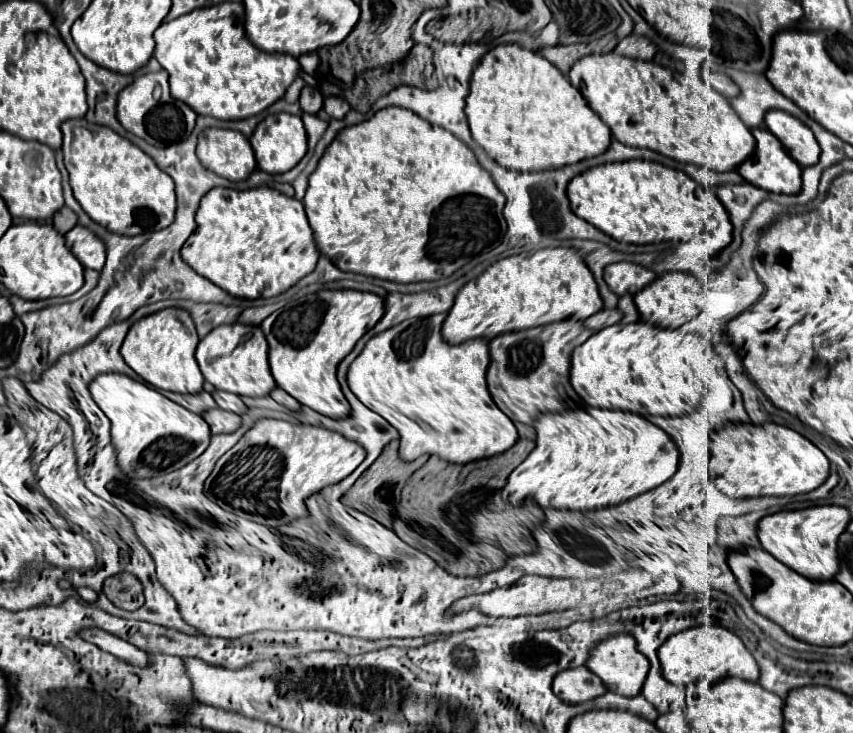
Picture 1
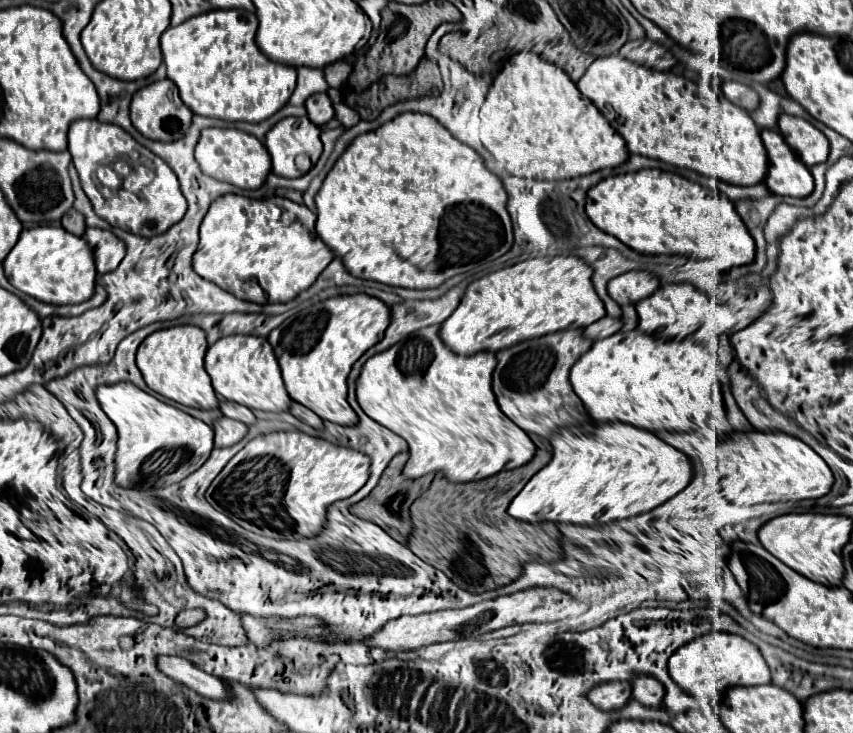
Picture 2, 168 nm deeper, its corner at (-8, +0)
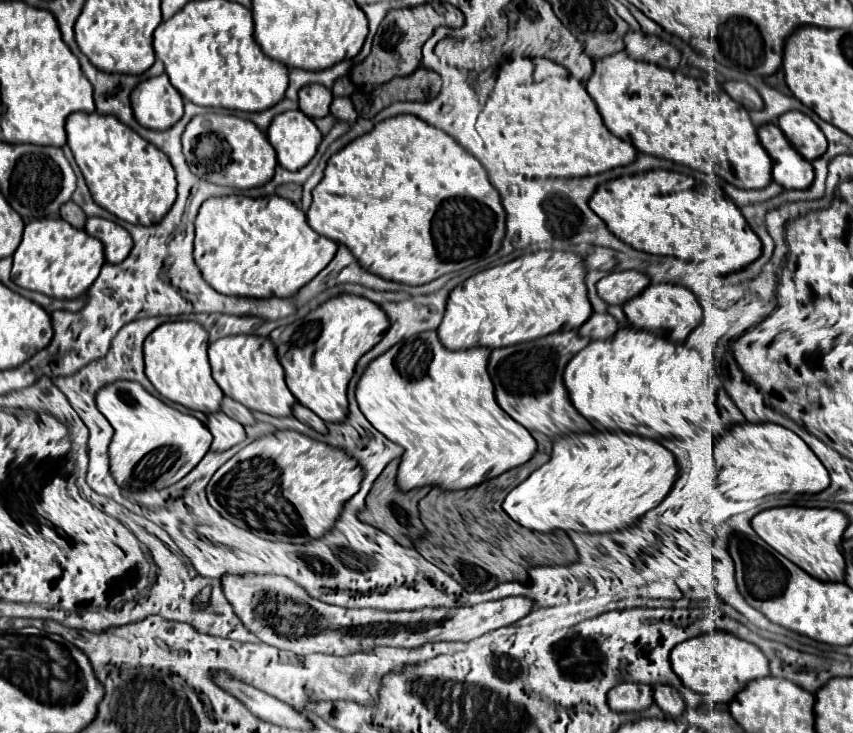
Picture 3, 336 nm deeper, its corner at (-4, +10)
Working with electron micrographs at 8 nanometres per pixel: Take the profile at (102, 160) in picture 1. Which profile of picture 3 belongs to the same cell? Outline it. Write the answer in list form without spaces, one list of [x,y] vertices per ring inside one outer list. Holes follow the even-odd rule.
[[[76,112],[66,122],[68,146],[74,152],[94,202],[120,220],[130,224],[152,226],[160,222],[176,200],[174,168],[164,152],[140,138],[132,128],[122,124],[116,116],[98,112]]]

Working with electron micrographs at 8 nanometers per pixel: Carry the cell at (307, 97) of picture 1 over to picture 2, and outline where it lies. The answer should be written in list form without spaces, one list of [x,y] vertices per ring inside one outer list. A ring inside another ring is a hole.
[[[326,92],[310,96],[310,98],[306,100],[306,110],[308,110],[308,118],[310,118],[316,126],[326,124],[326,122],[334,116],[334,108],[332,108],[332,102],[330,102],[330,98],[328,98]]]

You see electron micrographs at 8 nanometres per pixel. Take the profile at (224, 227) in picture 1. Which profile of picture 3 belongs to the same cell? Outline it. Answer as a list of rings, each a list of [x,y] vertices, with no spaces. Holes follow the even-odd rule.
[[[224,196],[210,198],[200,206],[196,216],[196,238],[194,238],[194,260],[204,276],[204,280],[224,296],[244,296],[244,298],[288,298],[294,296],[302,286],[306,286],[314,276],[318,276],[334,258],[338,244],[330,238],[316,234],[308,222],[306,214],[286,198],[266,196],[266,198],[244,198],[244,196]]]

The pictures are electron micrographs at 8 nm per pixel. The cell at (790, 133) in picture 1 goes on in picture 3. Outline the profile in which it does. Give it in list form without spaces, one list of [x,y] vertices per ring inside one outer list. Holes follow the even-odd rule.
[[[786,112],[778,118],[778,126],[782,128],[790,144],[794,144],[794,148],[798,148],[802,156],[806,156],[806,160],[812,162],[826,152],[826,146],[828,146],[826,136],[806,114]]]

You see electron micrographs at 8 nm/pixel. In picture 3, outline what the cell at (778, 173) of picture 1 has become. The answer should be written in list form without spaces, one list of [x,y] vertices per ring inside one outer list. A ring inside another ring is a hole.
[[[776,124],[758,128],[762,146],[772,158],[772,178],[786,190],[806,190],[814,182],[814,168],[804,160]]]

